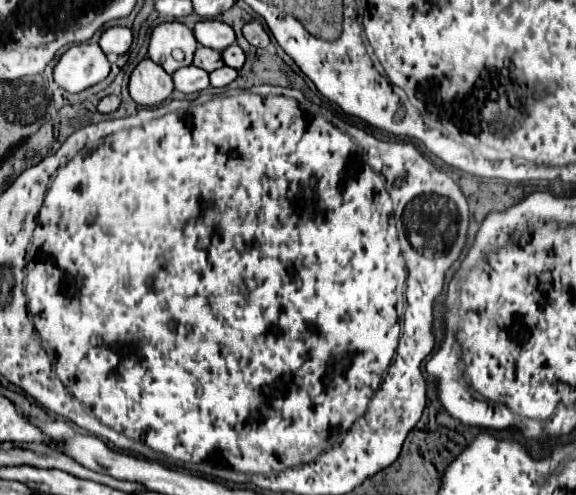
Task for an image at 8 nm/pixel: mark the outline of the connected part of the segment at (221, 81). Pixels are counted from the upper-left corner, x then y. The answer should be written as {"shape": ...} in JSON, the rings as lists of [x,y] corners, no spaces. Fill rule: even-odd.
{"shape":[[[221,67],[221,69],[215,69],[209,79],[211,79],[211,87],[225,87],[231,81],[235,81],[235,77],[237,77],[237,69]]]}

